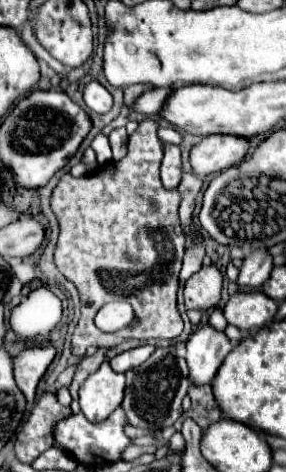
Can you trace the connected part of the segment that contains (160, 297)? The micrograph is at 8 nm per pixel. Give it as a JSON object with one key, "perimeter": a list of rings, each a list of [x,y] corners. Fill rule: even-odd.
{"perimeter":[[[142,120],[138,130],[130,136],[128,142],[128,154],[122,158],[122,162],[112,162],[98,172],[90,176],[82,176],[82,180],[64,174],[52,192],[52,210],[58,216],[60,222],[60,238],[54,252],[54,262],[58,270],[72,280],[82,298],[82,318],[76,326],[76,332],[72,336],[72,352],[76,356],[84,356],[88,346],[100,346],[100,348],[114,348],[126,340],[150,340],[150,338],[178,338],[184,330],[182,318],[176,308],[176,290],[178,290],[178,274],[182,268],[182,256],[184,256],[184,242],[186,236],[180,226],[178,218],[178,206],[180,206],[180,192],[166,190],[160,182],[160,162],[162,162],[162,142],[158,138],[158,124],[152,120]],[[138,274],[146,274],[148,280],[144,286],[140,286],[136,292],[132,290],[132,278]],[[112,300],[126,300],[134,308],[136,322],[134,326],[128,326],[122,332],[106,334],[94,326],[96,312]]]}

